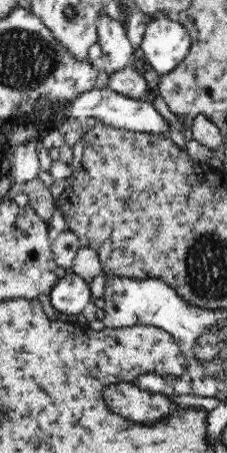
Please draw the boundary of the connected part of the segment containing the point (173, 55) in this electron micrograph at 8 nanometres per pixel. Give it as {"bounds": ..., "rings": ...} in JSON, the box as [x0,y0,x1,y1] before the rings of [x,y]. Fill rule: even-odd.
{"bounds":[141,18,192,75],"rings":[[[155,18],[149,24],[141,49],[145,55],[148,68],[154,68],[160,75],[171,72],[188,54],[192,38],[187,27],[177,22],[174,18]]]}

